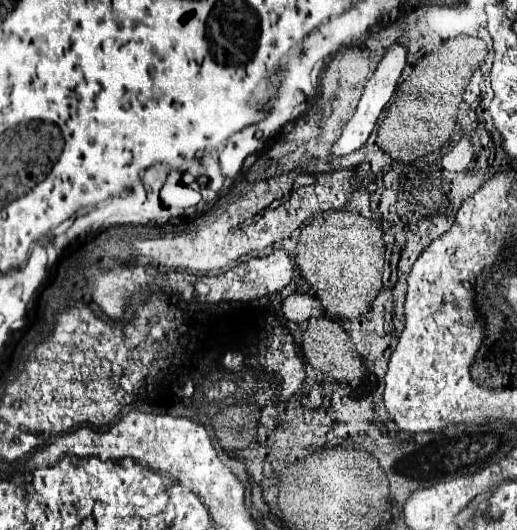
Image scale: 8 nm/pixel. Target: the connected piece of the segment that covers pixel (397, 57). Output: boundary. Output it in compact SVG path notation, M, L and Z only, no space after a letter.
M393 43L393 45L387 49L387 53L383 55L383 59L379 61L379 65L377 65L373 77L367 81L365 91L363 91L363 97L361 97L361 101L359 101L359 105L357 105L355 115L345 123L341 137L339 137L337 143L333 145L333 151L331 151L333 155L341 157L341 155L347 155L347 153L353 153L353 151L357 151L357 149L367 141L367 137L371 135L371 131L373 131L373 127L375 127L375 121L379 119L383 107L389 103L389 99L391 99L391 95L393 95L393 91L395 91L395 87L397 87L399 77L401 77L405 65L407 65L407 47L405 47L403 43Z

